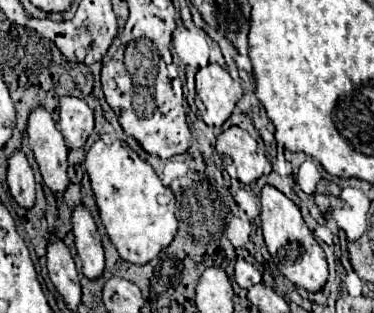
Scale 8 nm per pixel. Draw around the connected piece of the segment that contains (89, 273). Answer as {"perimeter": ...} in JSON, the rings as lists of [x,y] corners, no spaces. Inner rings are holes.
{"perimeter":[[[77,206],[73,210],[73,234],[75,234],[75,248],[83,264],[83,274],[89,280],[99,278],[105,270],[103,246],[101,246],[97,226],[91,214],[83,206]]]}

